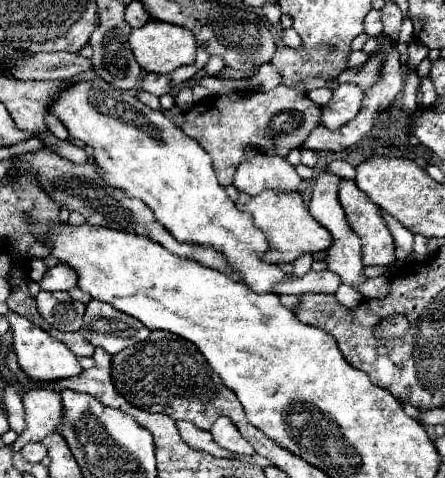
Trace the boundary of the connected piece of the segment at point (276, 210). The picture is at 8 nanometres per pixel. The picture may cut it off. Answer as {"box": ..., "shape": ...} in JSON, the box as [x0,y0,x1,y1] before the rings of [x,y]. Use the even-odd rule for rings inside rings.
{"box":[236,190,332,264],"shape":[[[264,190],[258,196],[250,196],[246,192],[240,192],[236,198],[236,206],[242,212],[250,212],[254,216],[256,228],[260,228],[268,238],[268,252],[262,256],[262,260],[270,264],[280,262],[294,262],[304,252],[322,252],[332,244],[332,236],[326,228],[322,228],[308,212],[308,208],[302,202],[302,196],[298,192],[282,194],[274,190]]]}

